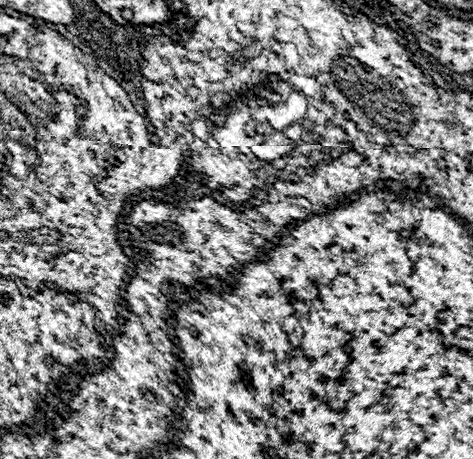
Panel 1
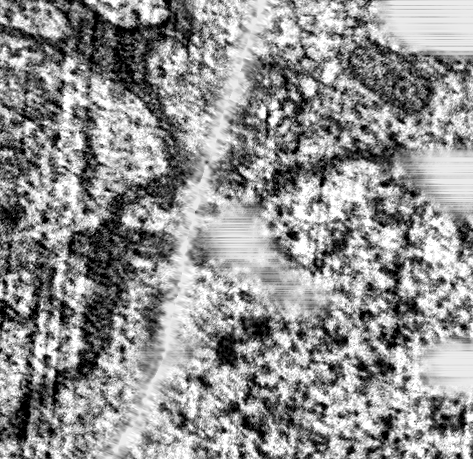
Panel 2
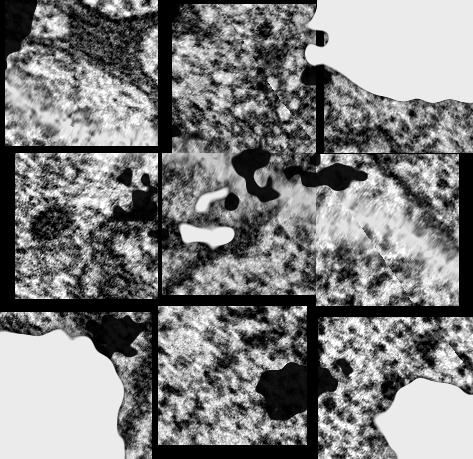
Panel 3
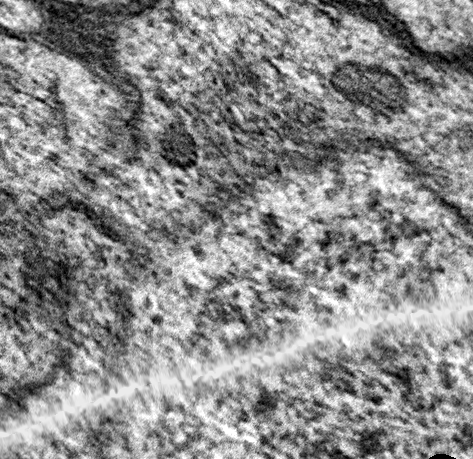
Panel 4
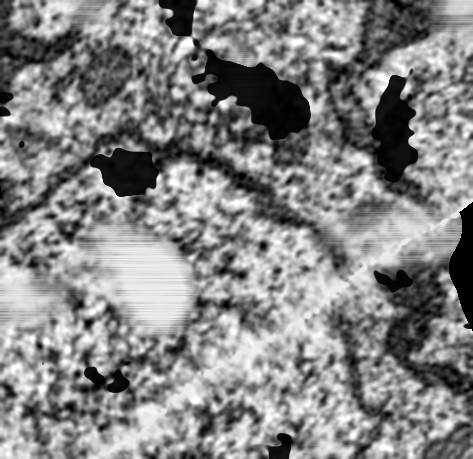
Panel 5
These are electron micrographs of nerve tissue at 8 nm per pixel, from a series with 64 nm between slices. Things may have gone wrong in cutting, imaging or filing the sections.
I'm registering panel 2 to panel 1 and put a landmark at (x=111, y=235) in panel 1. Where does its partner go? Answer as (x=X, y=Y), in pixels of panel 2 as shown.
(x=106, y=250)

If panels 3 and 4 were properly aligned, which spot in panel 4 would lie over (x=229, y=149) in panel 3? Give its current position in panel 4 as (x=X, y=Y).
(x=195, y=145)

